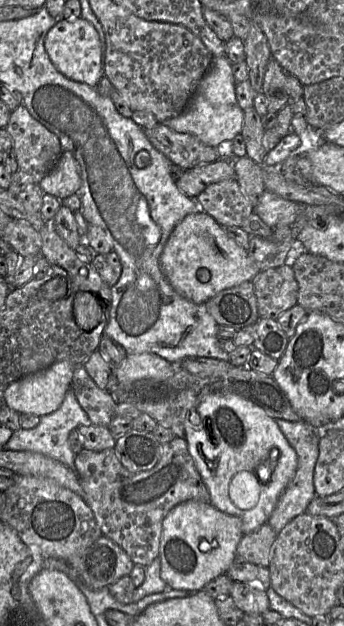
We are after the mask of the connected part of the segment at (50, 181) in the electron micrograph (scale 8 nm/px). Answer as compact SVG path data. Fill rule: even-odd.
M63 151L56 166L38 184L44 194L63 200L75 194L81 186L78 162L70 151Z

